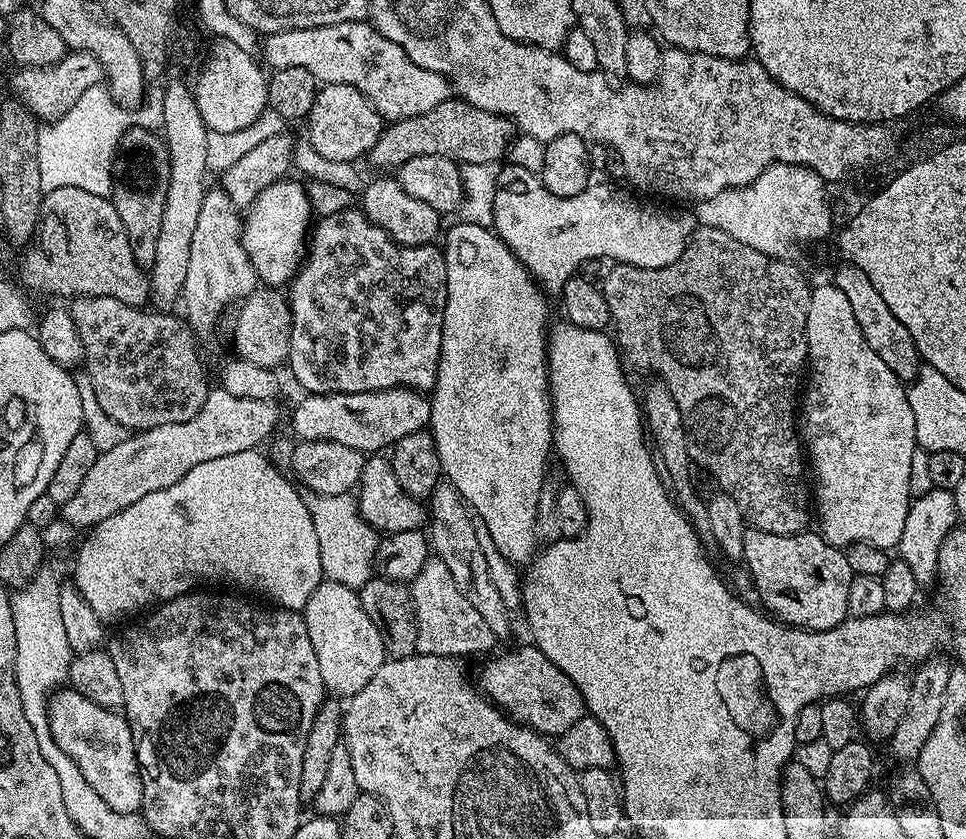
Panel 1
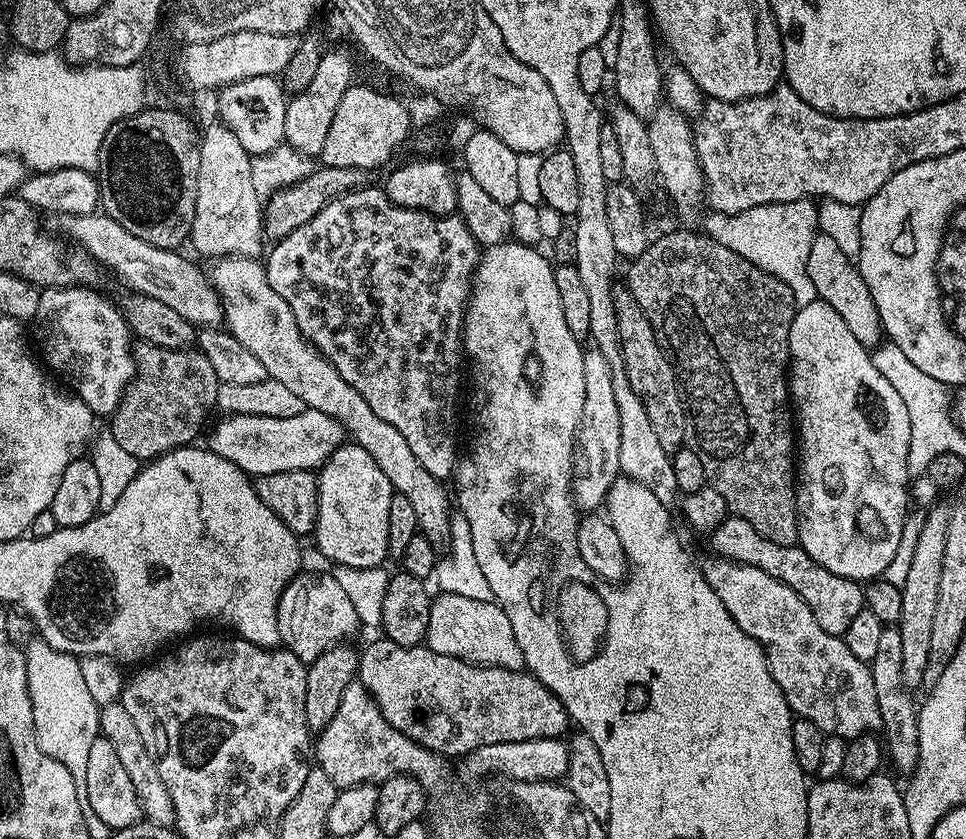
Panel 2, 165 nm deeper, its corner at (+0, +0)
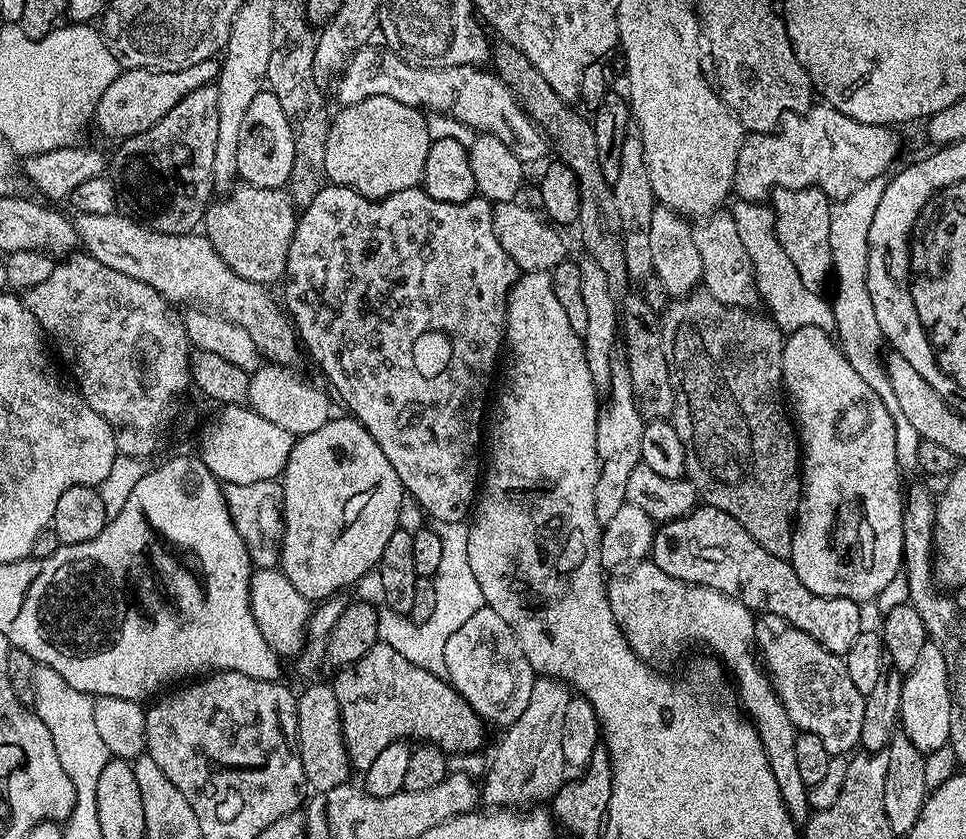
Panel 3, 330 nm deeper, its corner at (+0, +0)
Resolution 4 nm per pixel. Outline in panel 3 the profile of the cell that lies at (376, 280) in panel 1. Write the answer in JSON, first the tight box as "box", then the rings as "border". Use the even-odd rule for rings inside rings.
{"box":[282,183,518,523],"border":[[[329,183],[299,213],[282,281],[282,304],[298,333],[303,351],[312,355],[313,362],[332,383],[331,391],[340,395],[341,402],[352,411],[349,413],[371,434],[374,442],[382,446],[382,454],[390,458],[390,466],[394,466],[394,474],[398,474],[405,493],[411,499],[413,496],[417,506],[432,516],[433,521],[440,523],[467,521],[478,499],[478,485],[482,480],[482,425],[486,420],[484,399],[496,372],[496,359],[499,356],[501,359],[506,344],[504,323],[508,321],[508,296],[518,279],[515,262],[502,250],[498,234],[494,234],[493,207],[493,201],[479,194],[466,202],[438,202],[438,198],[430,198],[420,186],[398,190],[398,194],[381,200],[367,200],[353,188]]]}

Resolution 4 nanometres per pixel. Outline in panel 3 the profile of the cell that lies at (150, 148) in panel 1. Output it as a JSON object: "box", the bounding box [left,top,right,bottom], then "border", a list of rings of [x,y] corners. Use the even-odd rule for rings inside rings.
{"box":[110,83,218,236],"border":[[[215,83],[186,94],[186,98],[182,98],[170,114],[150,126],[150,130],[125,136],[117,144],[120,145],[116,153],[110,156],[110,179],[116,188],[119,211],[162,234],[186,236],[195,233],[201,227],[204,211],[214,196],[214,146],[218,146],[218,90]]]}

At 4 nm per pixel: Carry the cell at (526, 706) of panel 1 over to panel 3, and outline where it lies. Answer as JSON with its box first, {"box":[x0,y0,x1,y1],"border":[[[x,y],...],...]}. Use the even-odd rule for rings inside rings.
{"box":[331,642,486,773],"border":[[[377,642],[366,655],[358,658],[358,662],[339,669],[335,675],[336,680],[331,681],[331,686],[338,700],[344,745],[348,751],[349,765],[355,771],[357,768],[357,773],[364,773],[370,762],[374,762],[374,758],[386,750],[386,746],[399,740],[433,744],[445,754],[480,752],[483,749],[486,724],[466,702],[466,698],[459,696],[443,675],[422,670],[422,666],[414,666],[414,662],[406,662],[406,658],[402,658],[394,646]]]}

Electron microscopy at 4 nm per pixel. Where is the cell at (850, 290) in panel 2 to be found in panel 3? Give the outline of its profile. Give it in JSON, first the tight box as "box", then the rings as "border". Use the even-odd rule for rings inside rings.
{"box":[770,188,833,293],"border":[[[776,188],[770,194],[770,209],[776,218],[774,239],[780,244],[786,256],[798,270],[798,277],[806,291],[819,293],[824,283],[829,283],[832,271],[832,255],[830,254],[830,210],[833,201],[821,188]]]}

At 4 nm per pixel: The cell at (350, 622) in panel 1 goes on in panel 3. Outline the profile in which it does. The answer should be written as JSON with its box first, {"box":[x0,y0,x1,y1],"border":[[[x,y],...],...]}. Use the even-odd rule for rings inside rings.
{"box":[248,567,313,658],"border":[[[279,567],[256,568],[252,578],[248,582],[248,601],[253,620],[258,624],[258,630],[262,632],[262,638],[266,640],[266,646],[270,646],[277,656],[287,658],[295,657],[304,646],[308,630],[308,619],[312,616],[313,601],[307,600],[284,577]]]}

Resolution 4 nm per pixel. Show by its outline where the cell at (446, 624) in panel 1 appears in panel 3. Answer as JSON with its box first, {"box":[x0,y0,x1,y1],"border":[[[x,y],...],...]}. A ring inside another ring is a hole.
{"box":[445,606,538,726],"border":[[[486,606],[471,615],[447,639],[445,673],[448,683],[456,689],[459,696],[466,698],[466,702],[480,715],[481,720],[489,725],[501,724],[501,726],[518,722],[522,710],[526,710],[526,702],[530,702],[530,690],[534,690],[534,682],[538,678],[538,673],[526,658],[526,654],[522,654],[522,644],[518,642],[514,630],[510,630],[510,626],[502,622],[501,616],[494,614],[494,610]]]}

